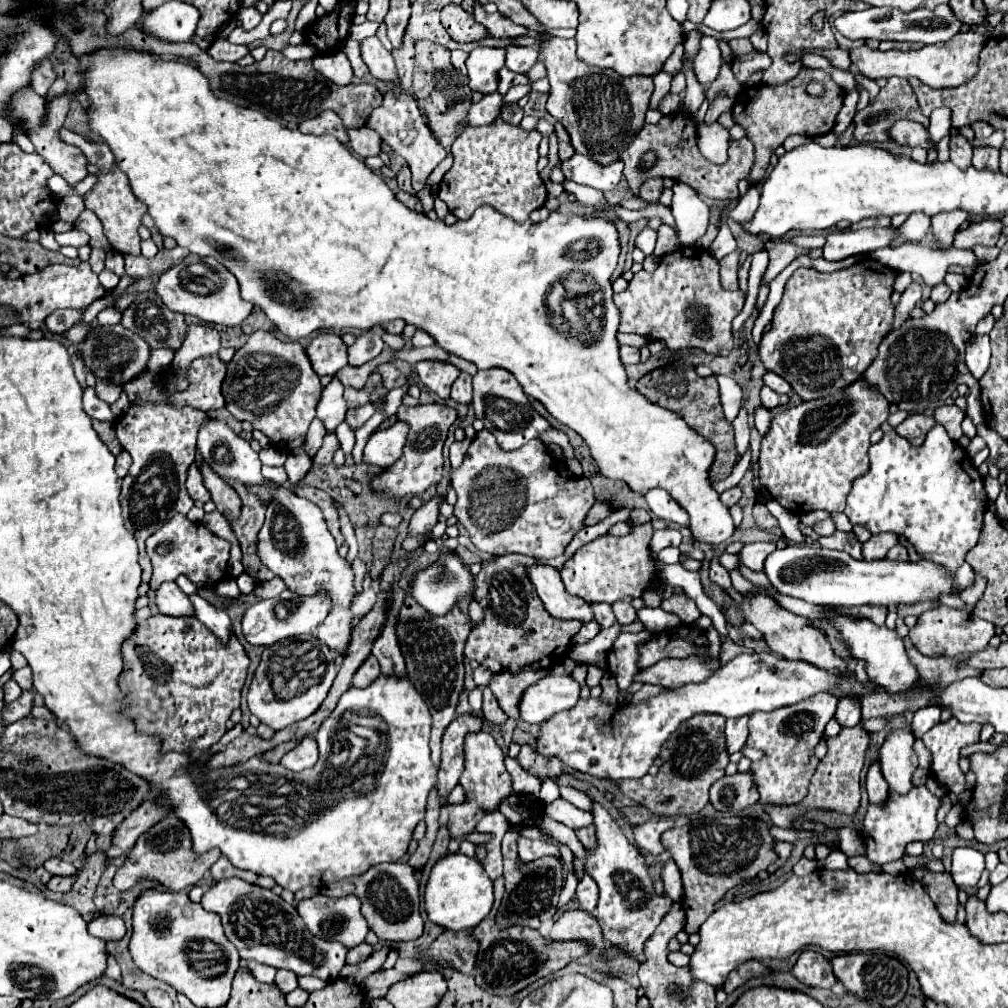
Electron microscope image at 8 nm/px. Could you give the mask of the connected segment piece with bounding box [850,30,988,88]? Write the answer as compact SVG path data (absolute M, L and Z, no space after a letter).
M968 30L968 32L956 34L948 42L928 44L928 46L922 46L920 50L910 50L910 52L902 52L902 50L882 52L882 50L872 50L868 46L860 46L860 48L850 50L850 58L852 58L852 64L866 78L872 78L872 80L892 78L892 76L900 76L900 78L912 76L912 78L922 80L930 88L950 88L950 86L960 86L968 82L978 72L978 56L986 40L988 38L984 34Z

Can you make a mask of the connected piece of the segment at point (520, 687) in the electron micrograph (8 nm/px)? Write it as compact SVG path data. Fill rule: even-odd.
M528 670L528 672L516 672L516 674L500 672L500 674L492 676L492 682L488 686L496 694L500 708L514 720L520 720L520 700L524 696L526 688L536 684L546 674L548 674L548 670Z

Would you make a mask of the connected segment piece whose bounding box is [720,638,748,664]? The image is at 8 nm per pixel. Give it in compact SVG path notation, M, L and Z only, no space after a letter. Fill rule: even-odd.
M722 638L722 656L720 656L722 664L726 664L728 660L732 660L734 656L738 656L738 654L742 654L742 652L748 652L748 648L736 644L736 642L730 640L730 638Z

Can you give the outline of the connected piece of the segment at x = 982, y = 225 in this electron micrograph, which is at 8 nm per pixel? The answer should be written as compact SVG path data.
M980 220L970 224L968 228L962 228L954 236L954 248L964 248L970 250L974 246L996 246L998 236L1000 236L1002 224L998 220Z

